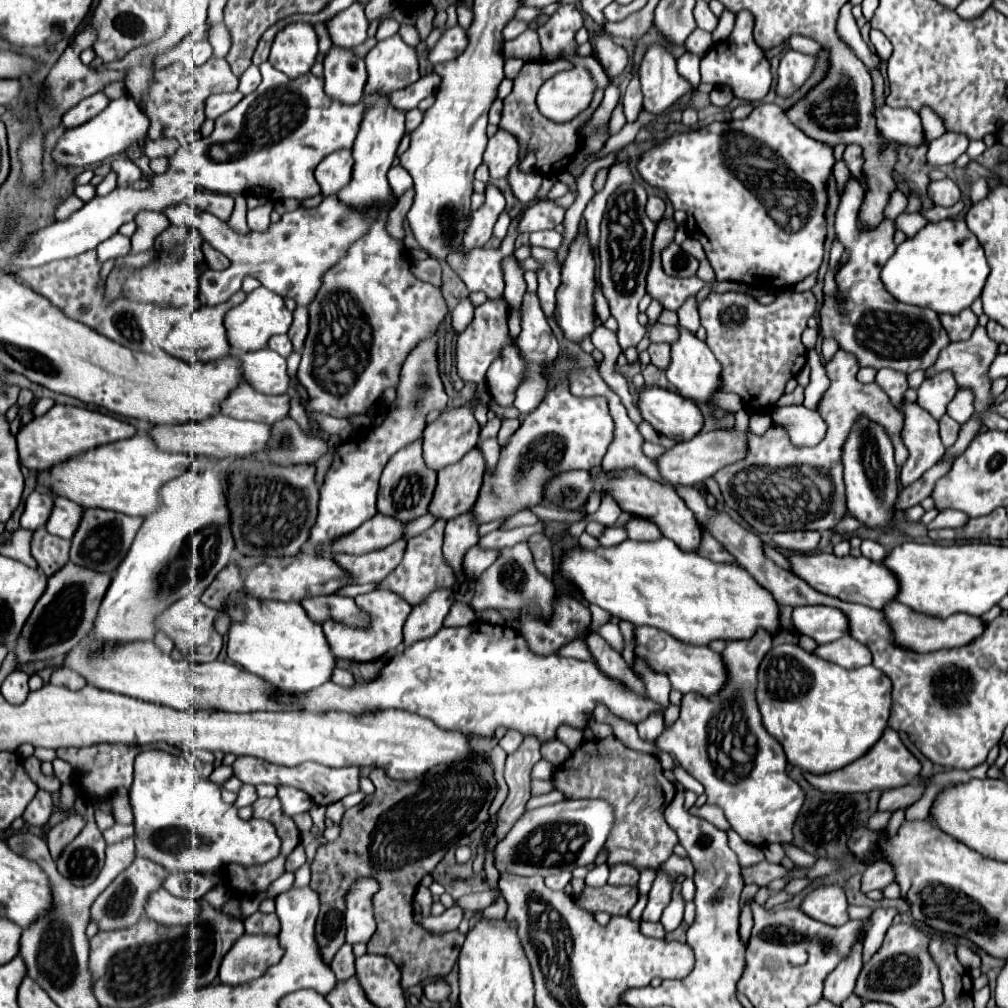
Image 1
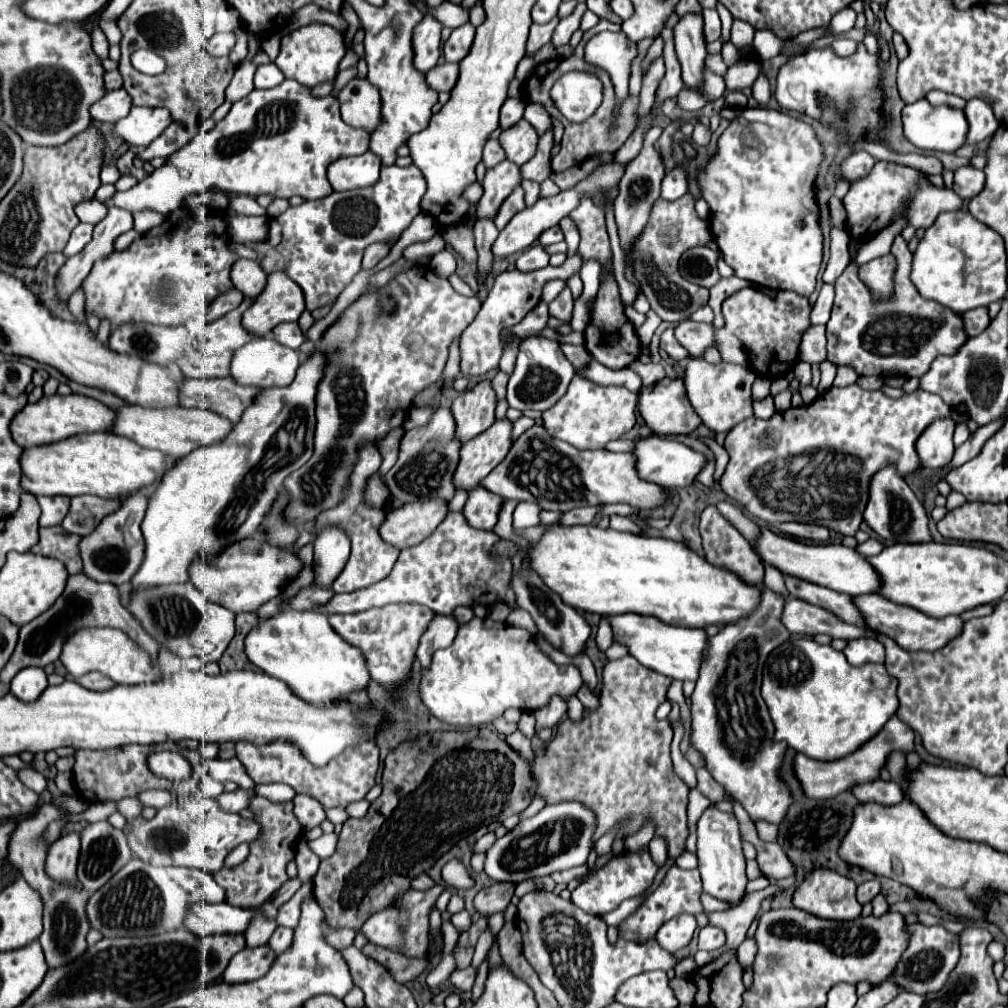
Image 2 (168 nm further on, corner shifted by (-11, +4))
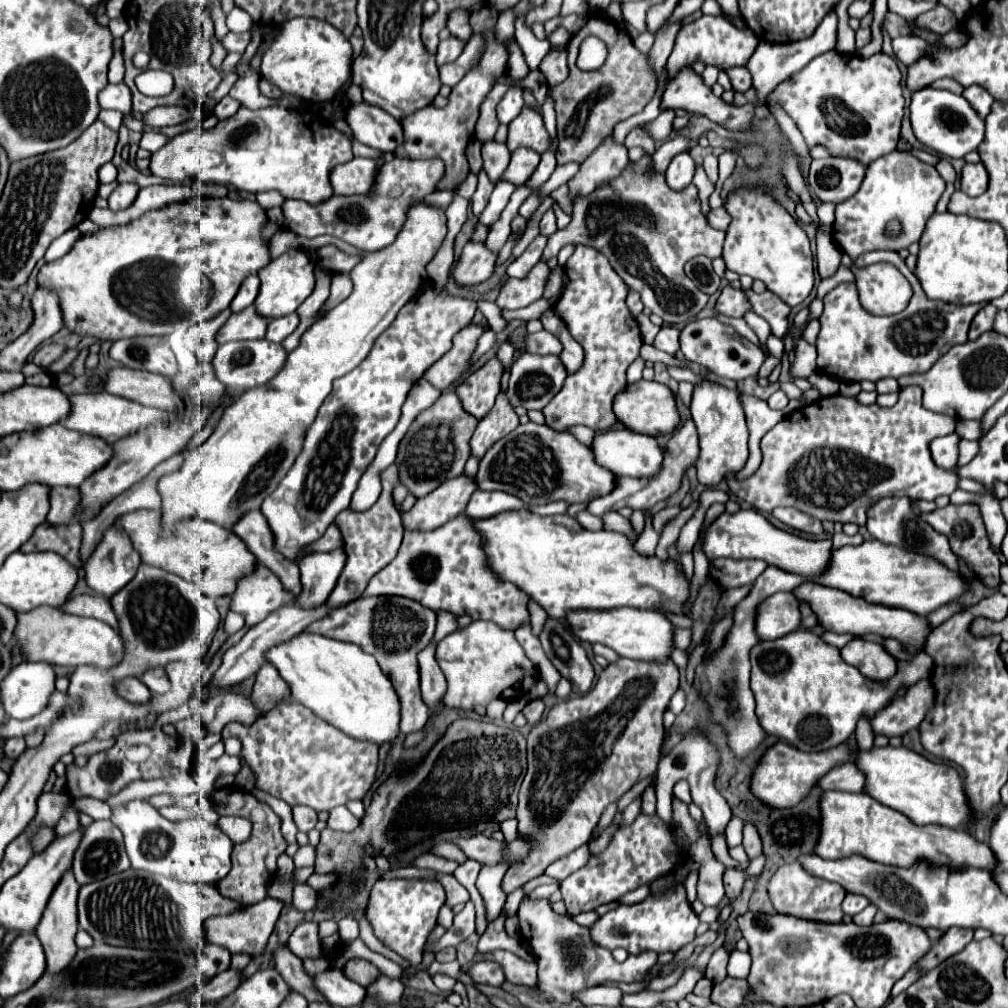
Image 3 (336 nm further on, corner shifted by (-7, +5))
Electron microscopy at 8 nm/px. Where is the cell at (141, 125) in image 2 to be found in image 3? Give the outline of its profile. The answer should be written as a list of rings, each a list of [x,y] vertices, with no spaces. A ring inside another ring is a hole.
[[[156,107],[144,115],[144,123],[148,123],[150,127],[180,125],[190,119],[192,119],[192,113],[184,107]]]

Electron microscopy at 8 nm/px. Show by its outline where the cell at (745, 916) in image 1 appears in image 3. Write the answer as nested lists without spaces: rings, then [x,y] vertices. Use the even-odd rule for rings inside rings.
[[[738,949],[732,951],[728,961],[728,977],[746,979],[748,973],[750,973],[750,953],[742,953]]]

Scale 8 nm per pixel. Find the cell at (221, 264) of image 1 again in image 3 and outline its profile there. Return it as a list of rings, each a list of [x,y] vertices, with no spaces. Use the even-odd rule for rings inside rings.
[[[250,275],[250,277],[242,283],[242,287],[240,287],[236,299],[230,303],[230,311],[232,311],[232,313],[240,313],[242,309],[250,307],[250,305],[254,303],[256,295],[258,295],[258,287],[260,287],[260,279],[258,279],[256,275]]]

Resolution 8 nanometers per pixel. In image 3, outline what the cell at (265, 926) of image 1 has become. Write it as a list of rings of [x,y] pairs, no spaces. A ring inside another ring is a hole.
[[[280,947],[274,953],[274,961],[276,961],[276,969],[282,975],[282,979],[298,993],[302,993],[308,1001],[324,1001],[326,999],[320,995],[320,991],[316,991],[310,975],[304,973],[302,961],[288,949],[288,947]]]

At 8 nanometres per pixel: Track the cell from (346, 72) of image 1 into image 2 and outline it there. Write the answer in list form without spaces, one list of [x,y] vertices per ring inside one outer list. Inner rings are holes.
[[[354,76],[338,94],[340,112],[346,124],[364,128],[372,132],[372,128],[380,122],[380,96],[374,84],[368,84],[366,78]]]

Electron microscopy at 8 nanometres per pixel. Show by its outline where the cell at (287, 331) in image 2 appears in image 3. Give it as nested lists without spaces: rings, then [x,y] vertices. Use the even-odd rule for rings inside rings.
[[[292,313],[292,315],[284,315],[284,317],[278,317],[278,319],[272,319],[268,323],[268,333],[266,333],[266,339],[268,341],[274,341],[274,343],[282,343],[296,327],[298,327],[300,319],[298,319],[298,313]]]

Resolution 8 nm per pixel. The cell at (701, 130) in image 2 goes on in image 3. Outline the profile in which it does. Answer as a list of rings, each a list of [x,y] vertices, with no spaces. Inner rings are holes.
[[[708,155],[708,157],[704,159],[704,171],[706,171],[710,183],[716,185],[716,181],[718,181],[718,159],[712,157],[712,155]]]

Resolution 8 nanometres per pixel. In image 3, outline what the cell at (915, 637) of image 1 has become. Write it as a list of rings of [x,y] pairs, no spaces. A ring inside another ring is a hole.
[[[802,583],[792,593],[796,595],[798,601],[806,601],[812,607],[812,611],[816,611],[816,617],[820,619],[820,625],[826,631],[850,633],[850,635],[876,633],[876,635],[882,635],[882,637],[892,637],[892,639],[902,641],[906,645],[906,649],[914,655],[918,651],[922,651],[922,647],[926,643],[926,635],[930,633],[928,621],[920,615],[912,615],[904,609],[874,605],[874,603],[868,603],[860,597],[852,597],[850,593],[840,591],[840,589],[832,589],[832,587],[824,587],[824,585],[816,585],[816,583]]]

